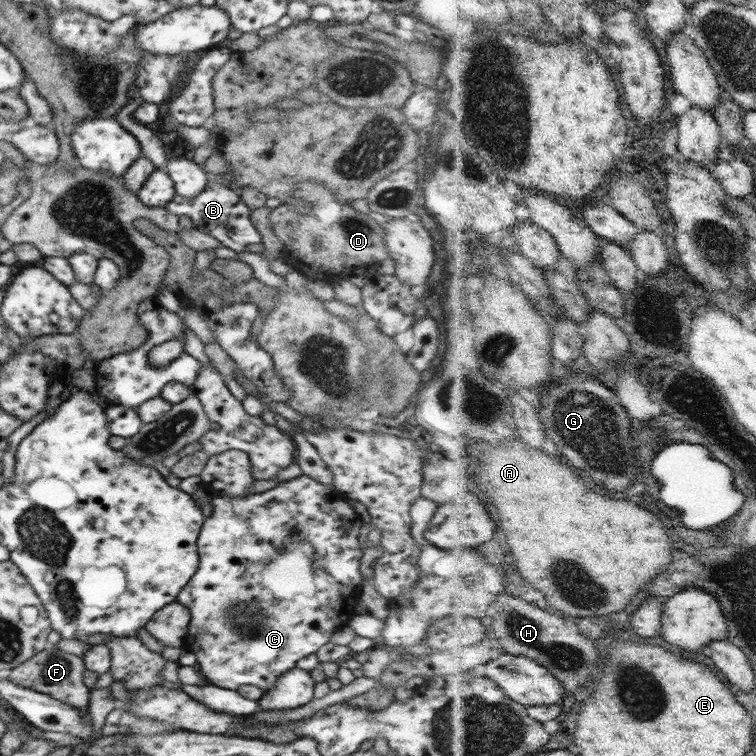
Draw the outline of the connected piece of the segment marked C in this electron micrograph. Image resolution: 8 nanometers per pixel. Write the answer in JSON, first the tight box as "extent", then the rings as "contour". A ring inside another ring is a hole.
{"extent":[176,475,363,694],"contour":[[[300,475],[286,483],[261,493],[250,494],[246,498],[230,498],[230,496],[213,496],[211,499],[212,514],[205,517],[204,524],[197,538],[197,551],[199,554],[199,566],[194,576],[188,580],[186,586],[176,596],[178,603],[186,606],[191,613],[189,632],[185,639],[185,647],[188,652],[196,656],[196,668],[199,674],[205,677],[208,684],[238,691],[240,685],[255,685],[263,694],[272,691],[280,676],[293,670],[302,658],[315,654],[322,646],[329,643],[334,633],[349,626],[352,618],[358,614],[361,603],[362,573],[360,562],[363,549],[358,543],[358,532],[363,525],[357,516],[356,520],[344,520],[340,514],[330,510],[326,504],[330,500],[330,494],[334,491],[332,486],[324,486],[318,480],[308,475]],[[270,562],[276,564],[278,574],[270,574]]]}

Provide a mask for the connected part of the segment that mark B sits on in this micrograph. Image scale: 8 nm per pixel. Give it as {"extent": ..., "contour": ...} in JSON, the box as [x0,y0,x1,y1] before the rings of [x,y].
{"extent":[165,177,262,254],"contour":[[[211,177],[210,181],[194,198],[175,196],[165,205],[166,211],[174,215],[184,215],[192,219],[195,227],[208,234],[210,238],[218,240],[226,246],[242,254],[250,244],[262,242],[261,233],[250,221],[251,209],[240,199],[240,196],[223,182]]]}

